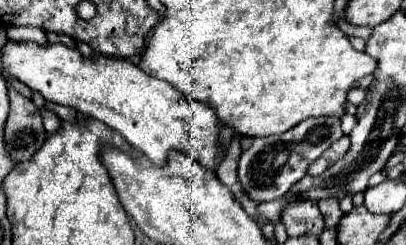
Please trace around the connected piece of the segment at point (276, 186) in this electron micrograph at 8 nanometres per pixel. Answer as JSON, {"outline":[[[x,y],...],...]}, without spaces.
{"outline":[[[334,117],[306,119],[282,135],[256,137],[252,141],[252,147],[244,151],[240,157],[238,179],[240,179],[242,191],[254,203],[282,197],[296,181],[300,181],[306,175],[308,165],[316,161],[340,137],[342,137],[340,119],[334,119]]]}

